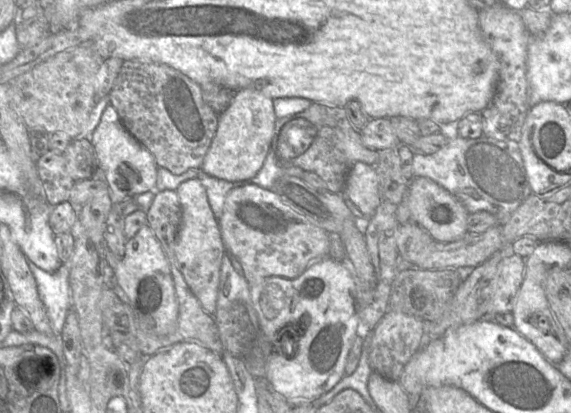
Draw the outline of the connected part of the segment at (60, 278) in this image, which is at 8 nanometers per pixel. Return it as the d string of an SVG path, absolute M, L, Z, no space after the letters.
M28 260L35 278L40 300L45 306L54 335L63 330L66 315L72 309L72 292L69 285L69 264L62 264L54 272L46 272Z

